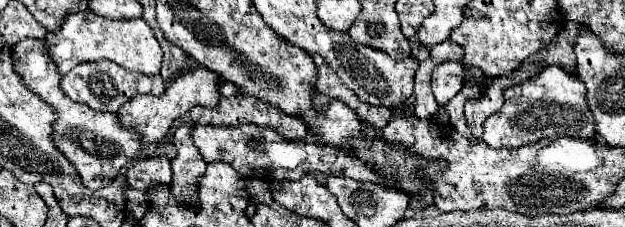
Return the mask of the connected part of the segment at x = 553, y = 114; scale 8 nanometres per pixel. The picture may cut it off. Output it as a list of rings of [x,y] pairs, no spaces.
[[[547,66],[547,70],[541,70],[527,82],[507,88],[503,108],[487,118],[483,128],[483,142],[487,142],[487,146],[503,148],[521,148],[549,136],[595,138],[593,118],[585,104],[585,86],[575,74],[569,74],[559,66]]]

